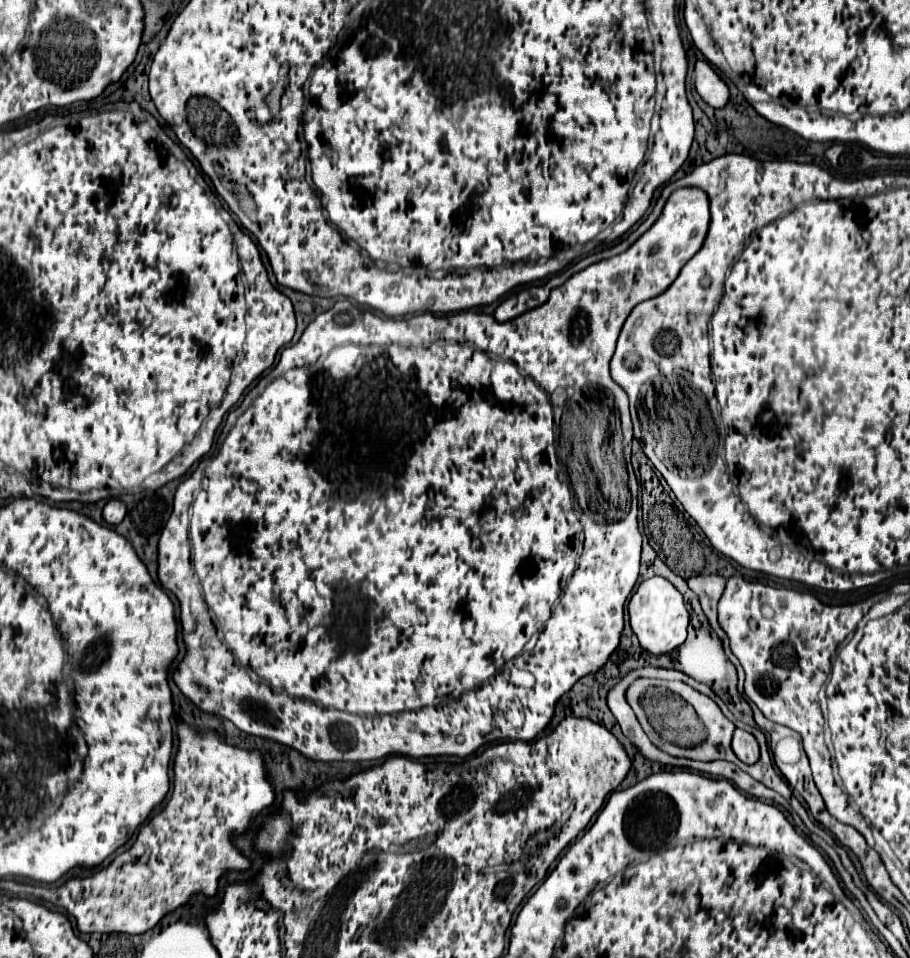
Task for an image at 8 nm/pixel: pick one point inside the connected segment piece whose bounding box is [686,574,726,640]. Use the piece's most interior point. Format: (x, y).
(708, 588)

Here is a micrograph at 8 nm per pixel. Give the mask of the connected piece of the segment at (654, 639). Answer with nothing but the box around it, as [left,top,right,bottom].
[628,576,688,654]

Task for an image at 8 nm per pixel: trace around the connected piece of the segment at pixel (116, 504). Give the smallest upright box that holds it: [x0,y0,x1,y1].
[104,498,126,524]

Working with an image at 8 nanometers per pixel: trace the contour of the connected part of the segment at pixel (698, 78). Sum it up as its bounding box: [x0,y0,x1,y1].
[694,60,728,108]

